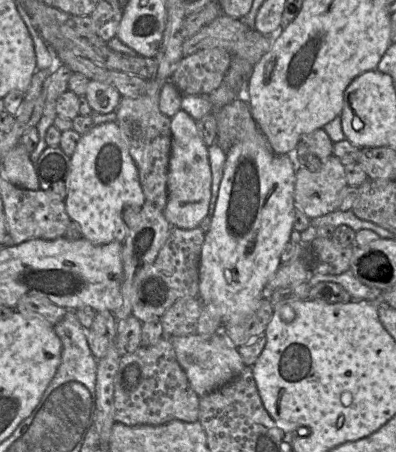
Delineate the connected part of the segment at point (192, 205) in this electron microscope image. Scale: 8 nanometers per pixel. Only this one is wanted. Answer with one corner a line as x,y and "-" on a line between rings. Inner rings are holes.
184,110
172,118
171,152
167,176
167,203
163,211
171,227
193,229
207,216
211,199
212,175
208,158
208,147
204,143
197,122

